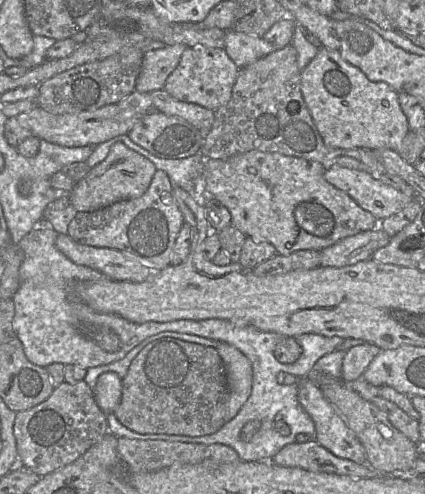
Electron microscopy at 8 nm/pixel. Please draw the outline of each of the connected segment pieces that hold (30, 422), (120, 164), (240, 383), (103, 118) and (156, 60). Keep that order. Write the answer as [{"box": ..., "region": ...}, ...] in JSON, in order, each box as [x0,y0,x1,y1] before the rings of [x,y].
[{"box":[13,380,107,477],"region":[[[84,380],[73,384],[63,382],[54,388],[51,395],[42,403],[16,413],[13,434],[16,440],[18,464],[15,469],[24,468],[39,477],[45,476],[72,463],[107,433],[106,414],[97,405],[93,390],[87,383]]]},{"box":[70,142,156,212],"region":[[[117,142],[107,157],[75,184],[70,192],[70,204],[78,212],[93,212],[119,201],[139,198],[148,190],[156,171],[155,165],[147,158]]]},{"box":[216,343,253,423],"region":[[[218,343],[216,350],[225,367],[228,380],[225,423],[233,419],[251,394],[253,372],[248,358],[227,343]]]},{"box":[16,104,143,147],"region":[[[117,104],[102,106],[92,111],[72,114],[52,114],[35,106],[29,112],[20,113],[16,119],[21,126],[29,129],[40,140],[64,147],[97,146],[129,131],[141,120],[143,115],[133,111],[121,111]]]},{"box":[135,44,186,93],"region":[[[174,44],[144,52],[135,90],[142,93],[163,90],[166,79],[177,67],[186,48],[185,44]]]}]

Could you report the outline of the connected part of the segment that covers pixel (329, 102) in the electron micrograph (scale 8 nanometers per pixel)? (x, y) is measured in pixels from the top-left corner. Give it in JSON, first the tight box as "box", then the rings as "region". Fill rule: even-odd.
{"box":[301,47,409,150],"region":[[[322,47],[301,71],[301,92],[313,121],[329,148],[396,150],[409,132],[408,118],[398,99],[398,93],[385,82],[372,82],[356,66],[345,61],[339,52]]]}

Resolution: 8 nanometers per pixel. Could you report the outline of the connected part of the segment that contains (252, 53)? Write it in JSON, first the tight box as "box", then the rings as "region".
{"box":[225,30,276,69],"region":[[[226,30],[225,51],[240,69],[276,51],[263,37]]]}

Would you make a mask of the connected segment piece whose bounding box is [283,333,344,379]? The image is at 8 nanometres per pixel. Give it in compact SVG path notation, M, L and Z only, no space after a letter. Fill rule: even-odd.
M306 333L296 337L302 348L300 358L292 364L284 364L284 373L299 378L312 376L315 363L324 355L334 352L344 341L341 337L327 337L314 333Z

